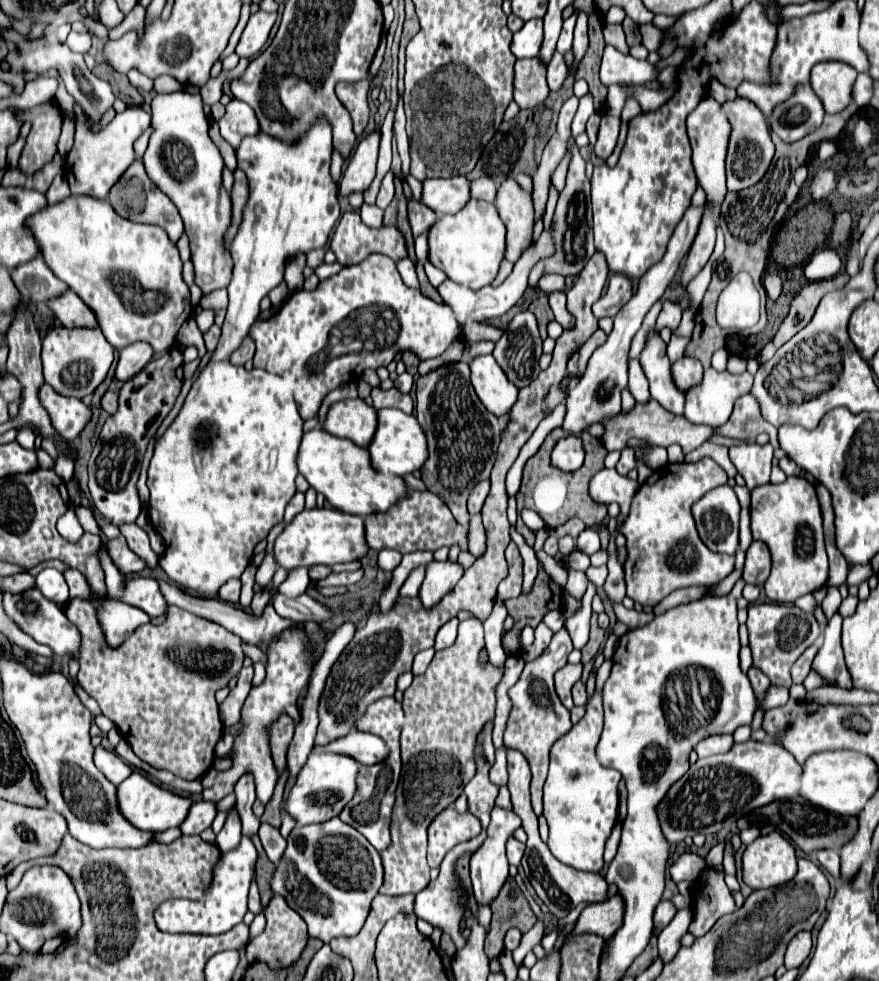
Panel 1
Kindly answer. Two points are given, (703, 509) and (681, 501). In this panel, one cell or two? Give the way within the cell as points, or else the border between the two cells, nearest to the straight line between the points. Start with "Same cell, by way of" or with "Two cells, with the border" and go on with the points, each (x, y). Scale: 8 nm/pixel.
Two cells, with the border (727, 485), (718, 486), (705, 496), (702, 496), (692, 506), (692, 512), (698, 534), (702, 542), (709, 548), (709, 551), (723, 555), (734, 555)

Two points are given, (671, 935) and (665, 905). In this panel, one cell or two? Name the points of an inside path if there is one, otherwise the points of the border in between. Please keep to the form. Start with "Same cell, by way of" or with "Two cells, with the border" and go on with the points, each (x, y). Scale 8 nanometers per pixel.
Two cells, with the border (657, 938), (658, 934), (670, 924), (677, 910)

